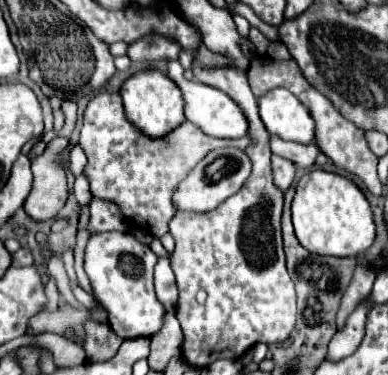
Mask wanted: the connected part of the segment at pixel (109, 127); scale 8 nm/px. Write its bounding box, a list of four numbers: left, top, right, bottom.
[79,92,229,238]

